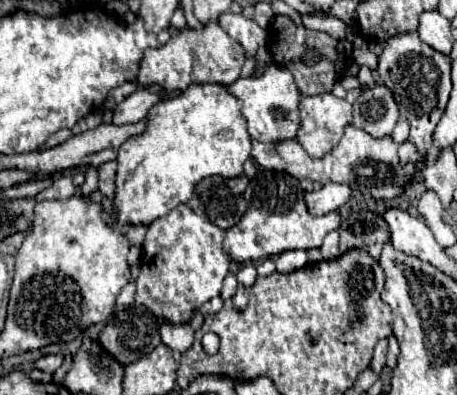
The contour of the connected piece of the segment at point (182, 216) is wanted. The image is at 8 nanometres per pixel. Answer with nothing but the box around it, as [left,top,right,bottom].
[136,205,230,323]

